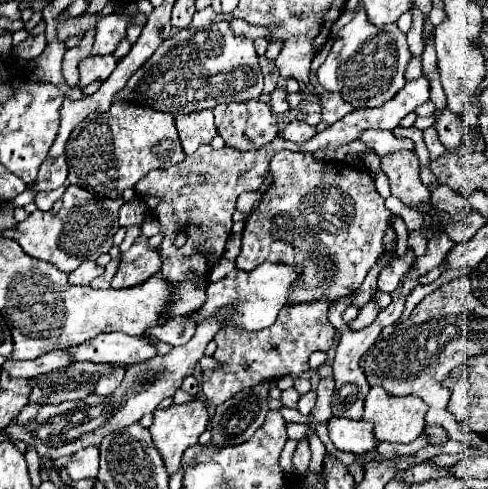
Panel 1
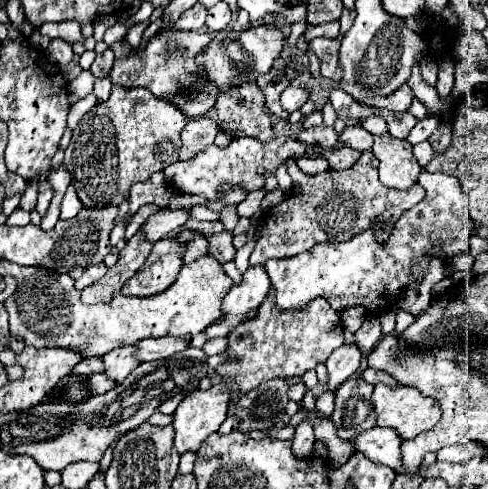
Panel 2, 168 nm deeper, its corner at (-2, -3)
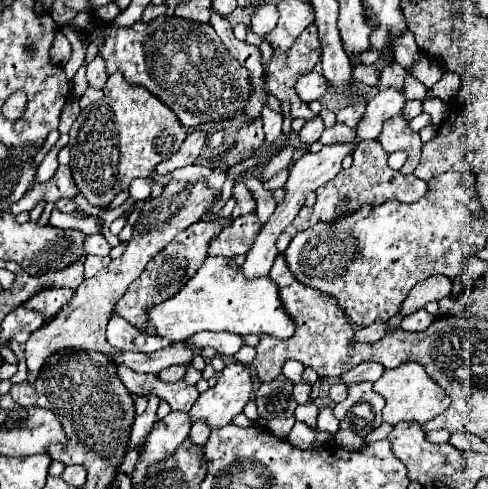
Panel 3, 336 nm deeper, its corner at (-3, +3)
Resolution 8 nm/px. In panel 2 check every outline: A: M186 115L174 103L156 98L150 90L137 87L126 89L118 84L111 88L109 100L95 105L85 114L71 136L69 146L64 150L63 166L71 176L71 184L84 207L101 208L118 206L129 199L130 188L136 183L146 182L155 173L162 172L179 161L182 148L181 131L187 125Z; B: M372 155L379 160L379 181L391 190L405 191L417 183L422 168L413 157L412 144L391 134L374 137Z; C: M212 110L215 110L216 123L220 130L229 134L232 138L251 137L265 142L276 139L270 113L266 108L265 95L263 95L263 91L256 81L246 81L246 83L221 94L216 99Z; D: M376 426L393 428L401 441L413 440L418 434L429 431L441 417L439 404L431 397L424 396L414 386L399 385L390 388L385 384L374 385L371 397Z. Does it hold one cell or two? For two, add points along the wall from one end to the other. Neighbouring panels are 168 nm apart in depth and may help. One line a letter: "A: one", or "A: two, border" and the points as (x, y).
A: one
B: one
C: one
D: one

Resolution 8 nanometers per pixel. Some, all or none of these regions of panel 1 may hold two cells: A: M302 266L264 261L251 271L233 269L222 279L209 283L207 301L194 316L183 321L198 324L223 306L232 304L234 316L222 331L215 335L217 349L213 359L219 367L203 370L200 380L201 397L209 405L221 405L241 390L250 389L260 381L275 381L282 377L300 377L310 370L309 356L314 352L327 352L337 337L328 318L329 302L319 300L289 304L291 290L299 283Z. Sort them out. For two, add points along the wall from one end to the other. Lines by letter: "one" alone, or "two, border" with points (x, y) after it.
A: two, border (288, 304), (278, 313), (270, 325), (264, 328), (250, 330), (241, 325), (228, 325)

